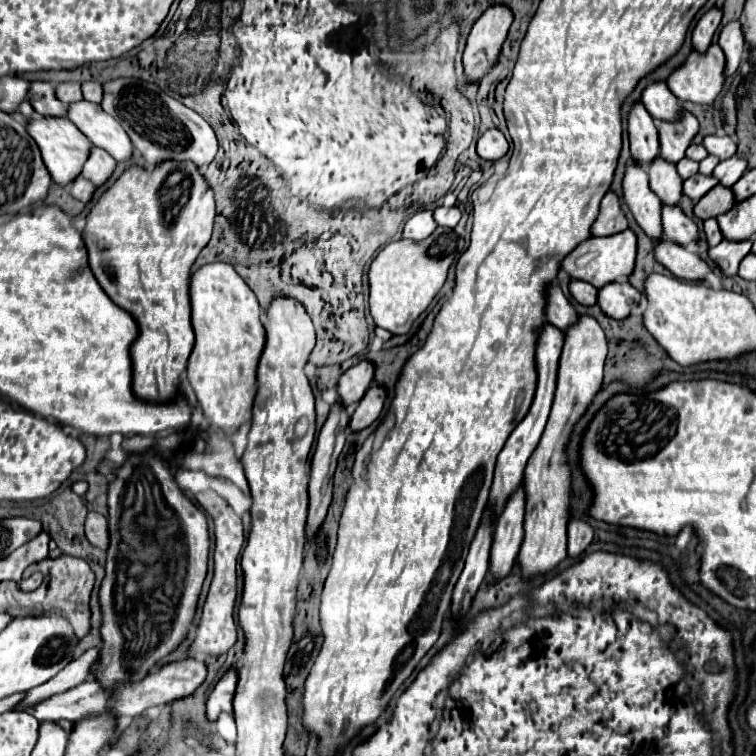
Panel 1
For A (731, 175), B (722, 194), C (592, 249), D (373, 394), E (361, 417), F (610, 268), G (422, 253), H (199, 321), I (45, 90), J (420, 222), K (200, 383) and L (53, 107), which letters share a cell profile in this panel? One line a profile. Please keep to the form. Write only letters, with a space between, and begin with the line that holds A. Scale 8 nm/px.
A
B
C F
D E
G
H K
I L
J

